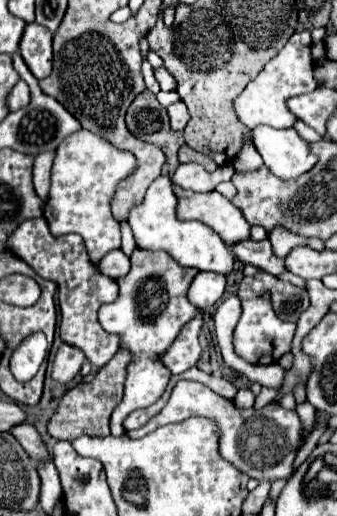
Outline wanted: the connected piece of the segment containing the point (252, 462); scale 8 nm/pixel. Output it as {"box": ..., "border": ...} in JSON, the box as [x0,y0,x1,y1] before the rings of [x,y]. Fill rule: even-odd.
{"box":[127,380,307,482],"border":[[[179,380],[171,392],[167,406],[157,416],[153,416],[143,428],[131,430],[127,434],[131,438],[141,438],[159,426],[181,422],[191,416],[207,416],[207,418],[217,420],[221,428],[221,456],[227,462],[231,462],[237,470],[241,470],[243,474],[259,482],[263,480],[275,482],[279,478],[289,478],[293,474],[293,462],[295,462],[297,450],[307,434],[295,410],[285,410],[275,402],[263,406],[261,410],[237,408],[233,400],[225,400],[217,396],[213,390],[205,388],[205,384],[191,382],[191,380]],[[259,448],[261,448],[261,460],[257,462]]]}

